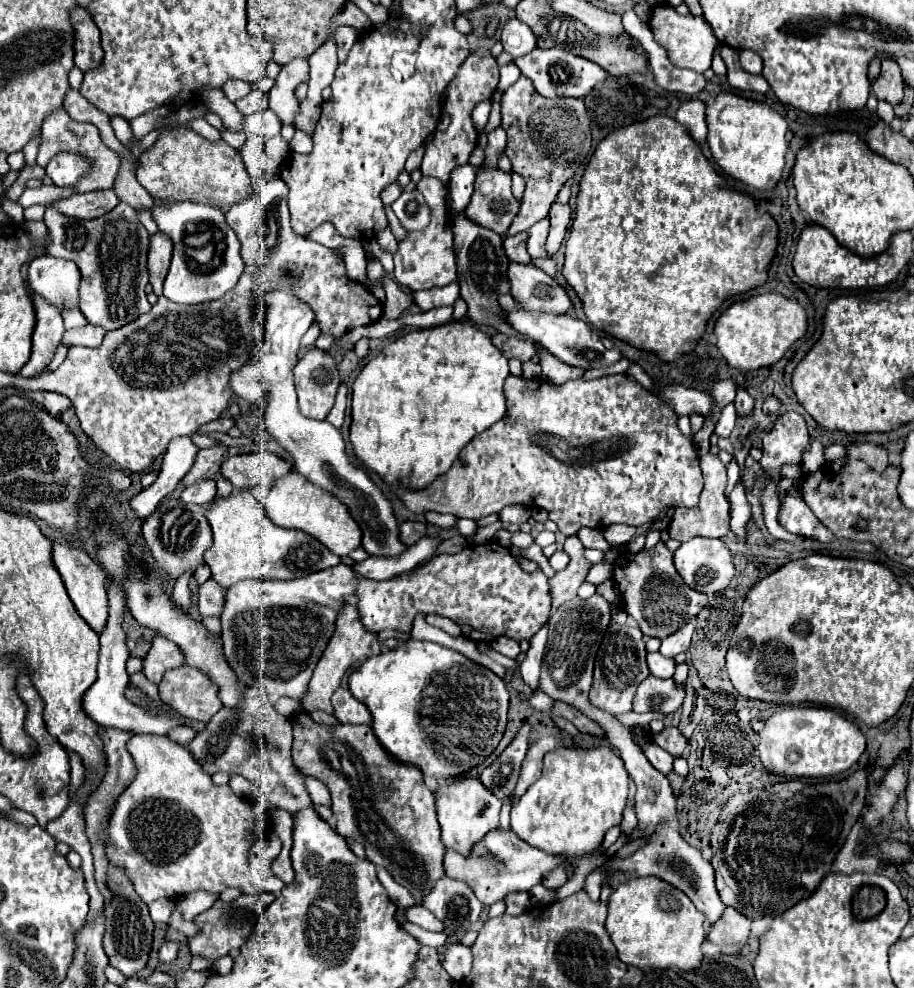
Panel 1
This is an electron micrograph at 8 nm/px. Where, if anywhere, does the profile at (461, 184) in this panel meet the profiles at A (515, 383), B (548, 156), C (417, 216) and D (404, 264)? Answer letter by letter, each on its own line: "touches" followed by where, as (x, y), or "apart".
A: apart
B: apart
C: apart
D: touches (447, 201)

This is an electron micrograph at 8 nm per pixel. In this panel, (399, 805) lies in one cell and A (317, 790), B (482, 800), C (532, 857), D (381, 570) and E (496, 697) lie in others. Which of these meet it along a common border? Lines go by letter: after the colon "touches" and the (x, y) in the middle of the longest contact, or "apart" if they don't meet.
A: touches (324, 783)
B: touches (438, 823)
C: touches (443, 862)
D: apart
E: touches (391, 755)

